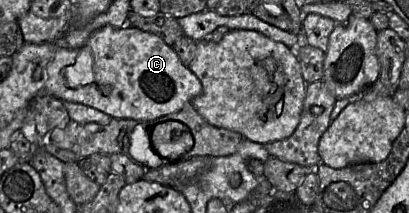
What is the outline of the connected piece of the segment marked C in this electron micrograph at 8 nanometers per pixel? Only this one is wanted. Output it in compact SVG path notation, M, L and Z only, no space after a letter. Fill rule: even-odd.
M125 25L121 28L112 26L100 28L80 48L57 48L54 57L47 65L47 80L39 95L50 95L62 101L83 104L113 119L154 121L180 111L201 92L200 80L182 63L168 44L156 35Z

